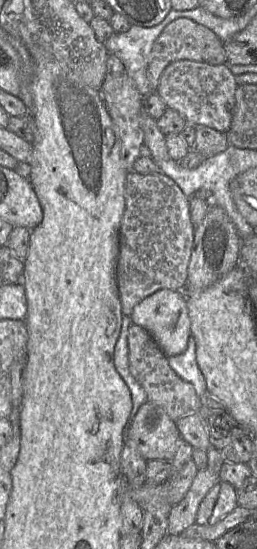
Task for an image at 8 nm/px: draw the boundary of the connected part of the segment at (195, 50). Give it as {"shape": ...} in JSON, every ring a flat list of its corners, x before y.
{"shape":[[182,17,171,21,155,39,147,67,149,91,156,92,160,75,167,65,178,60,192,60,210,65,226,64,223,42,207,27]]}

